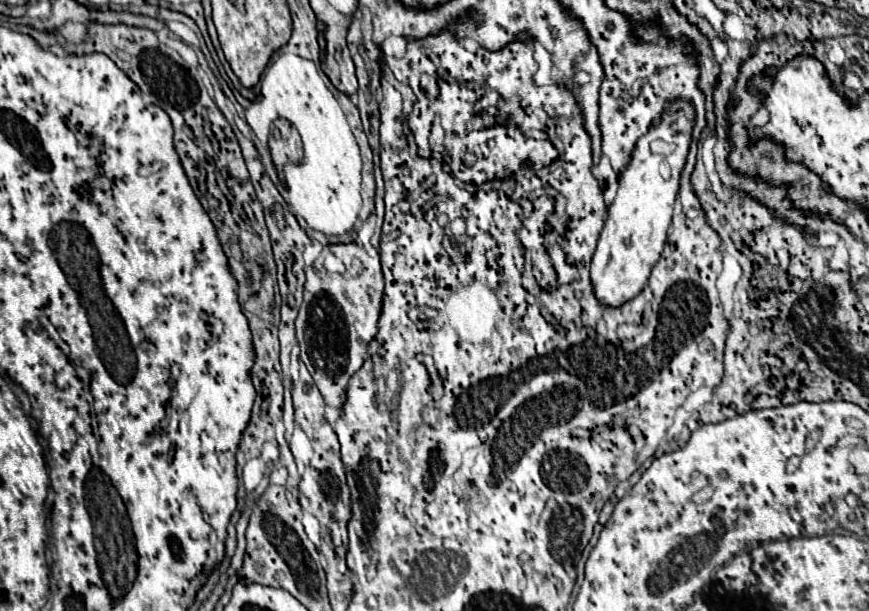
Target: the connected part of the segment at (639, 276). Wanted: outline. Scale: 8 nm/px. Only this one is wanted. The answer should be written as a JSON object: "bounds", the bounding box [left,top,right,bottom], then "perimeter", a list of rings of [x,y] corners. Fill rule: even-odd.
{"bounds":[590,100,694,308],"perimeter":[[[676,100],[664,108],[662,122],[652,126],[650,132],[636,144],[632,162],[620,176],[618,194],[608,206],[608,218],[592,256],[590,280],[594,286],[594,296],[602,306],[616,308],[638,296],[650,278],[652,266],[662,254],[666,230],[672,222],[672,208],[678,196],[680,172],[688,156],[692,126],[694,108],[686,100]],[[658,138],[672,144],[672,152],[656,154],[650,144]]]}

